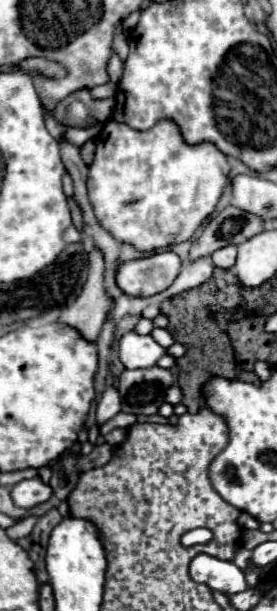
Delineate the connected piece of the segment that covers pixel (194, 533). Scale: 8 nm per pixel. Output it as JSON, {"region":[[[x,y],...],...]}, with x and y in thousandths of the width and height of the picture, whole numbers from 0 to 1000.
{"region":[[[693,866],[679,872],[657,876],[650,889],[664,895],[693,895],[693,892],[729,892],[729,889],[751,889],[765,882],[765,869],[758,866]]]}

